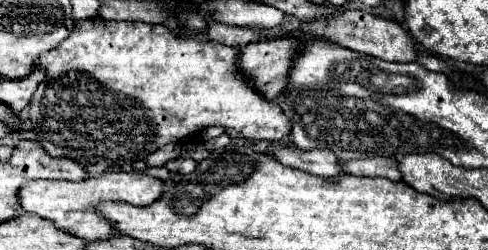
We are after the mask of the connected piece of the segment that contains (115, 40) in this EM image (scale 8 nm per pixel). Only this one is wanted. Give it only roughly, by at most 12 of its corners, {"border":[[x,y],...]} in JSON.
{"border":[[76,20],[30,102],[50,156],[124,166],[290,122],[238,48]]}

